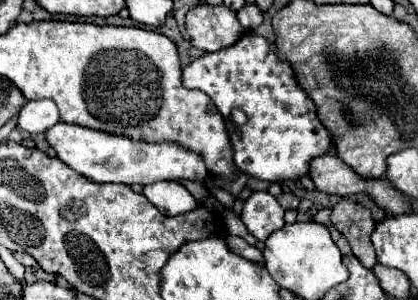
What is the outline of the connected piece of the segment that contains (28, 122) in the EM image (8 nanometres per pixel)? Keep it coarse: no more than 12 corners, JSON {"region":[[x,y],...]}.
{"region":[[51,99],[27,101],[19,127],[31,135],[45,133],[59,121]]}

